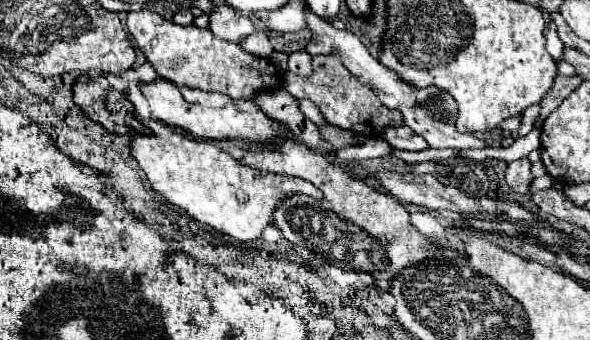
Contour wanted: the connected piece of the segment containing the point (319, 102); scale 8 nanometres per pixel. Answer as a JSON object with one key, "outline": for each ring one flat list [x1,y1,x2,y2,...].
{"outline":[[330,51,328,55,314,55,312,57,312,75,310,77,300,77,291,71,282,75,282,87,294,95,294,97,304,97,310,99,322,113,322,117,340,127,354,131,364,137,380,137,386,127,402,127,402,115,396,109,388,109,380,103,372,87,362,85,358,77,354,77,342,63,340,55,336,51]]}

